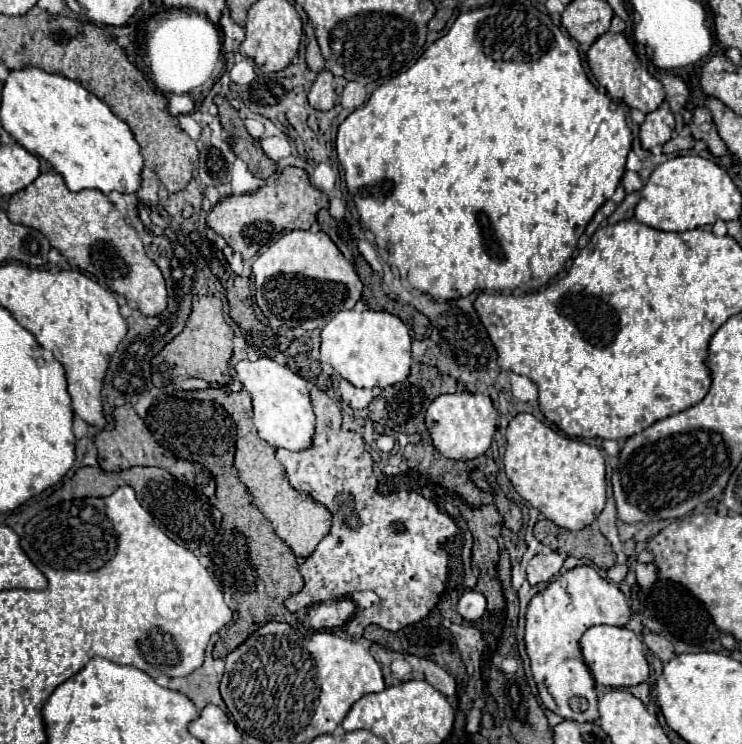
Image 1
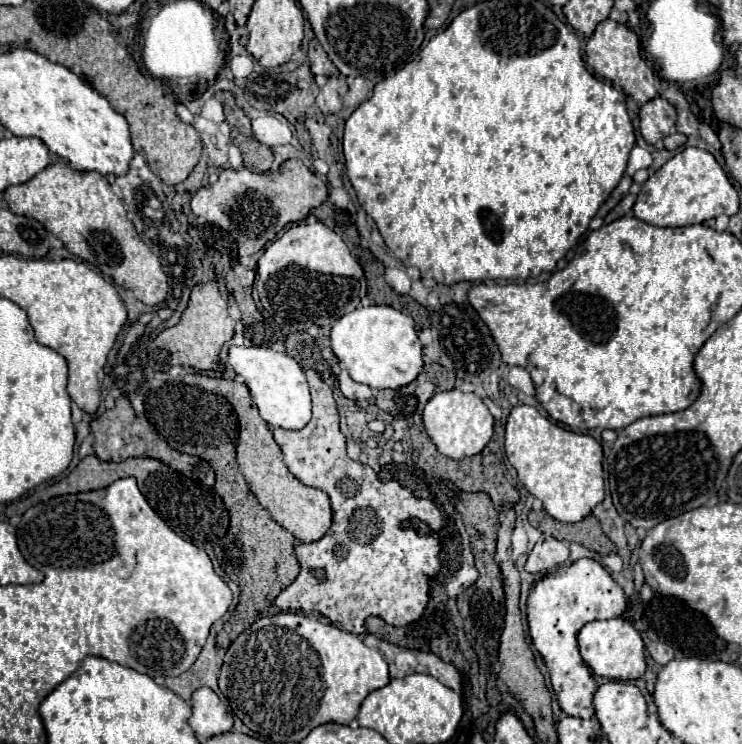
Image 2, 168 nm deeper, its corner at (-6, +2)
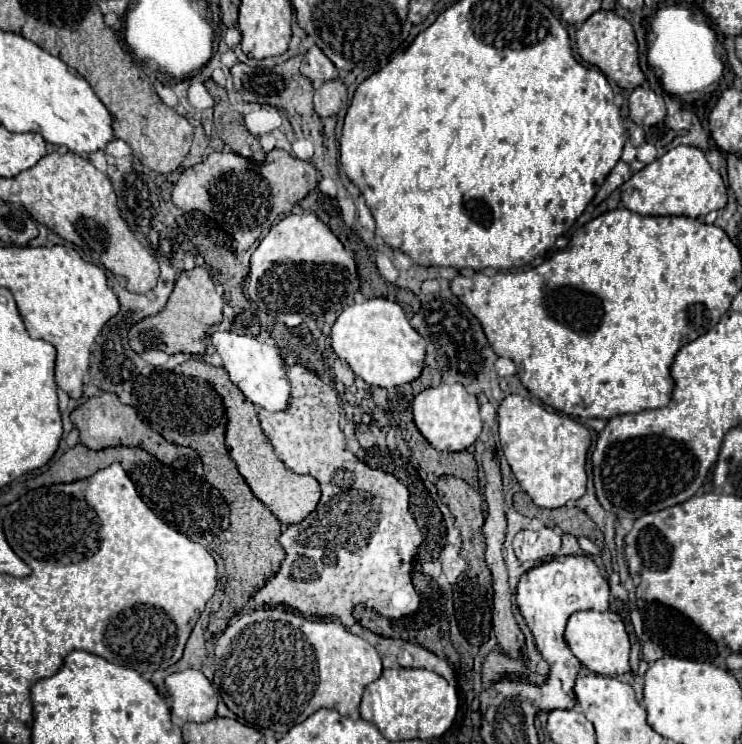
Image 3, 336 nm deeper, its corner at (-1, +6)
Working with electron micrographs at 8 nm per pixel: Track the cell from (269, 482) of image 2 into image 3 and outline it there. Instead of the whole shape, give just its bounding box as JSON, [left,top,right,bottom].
[181,359,321,525]

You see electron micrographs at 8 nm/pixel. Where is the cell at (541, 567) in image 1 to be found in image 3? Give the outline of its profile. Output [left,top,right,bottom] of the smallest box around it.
[513,527,561,561]

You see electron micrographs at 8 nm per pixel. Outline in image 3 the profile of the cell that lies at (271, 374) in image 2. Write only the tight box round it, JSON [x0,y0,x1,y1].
[211,331,291,411]

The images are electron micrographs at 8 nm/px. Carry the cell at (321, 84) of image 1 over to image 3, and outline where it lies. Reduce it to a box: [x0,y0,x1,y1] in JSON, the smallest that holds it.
[313,79,347,119]

